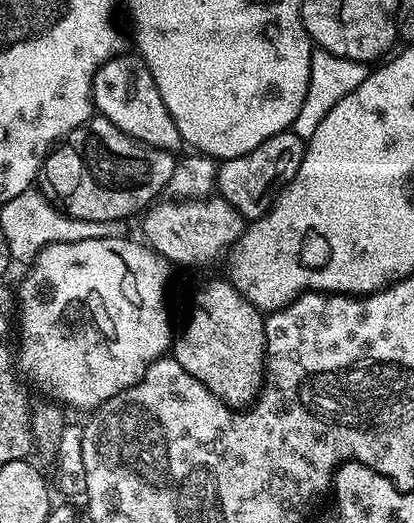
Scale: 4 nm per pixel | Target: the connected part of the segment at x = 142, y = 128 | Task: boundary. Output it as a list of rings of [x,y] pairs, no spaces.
[[[139,54],[128,55],[110,57],[96,72],[92,83],[95,111],[114,122],[114,126],[130,138],[173,154],[179,153],[179,148],[182,148],[180,131],[170,110],[166,110],[166,102],[162,102],[162,94],[158,94],[158,86],[154,86],[154,78],[146,62]]]

